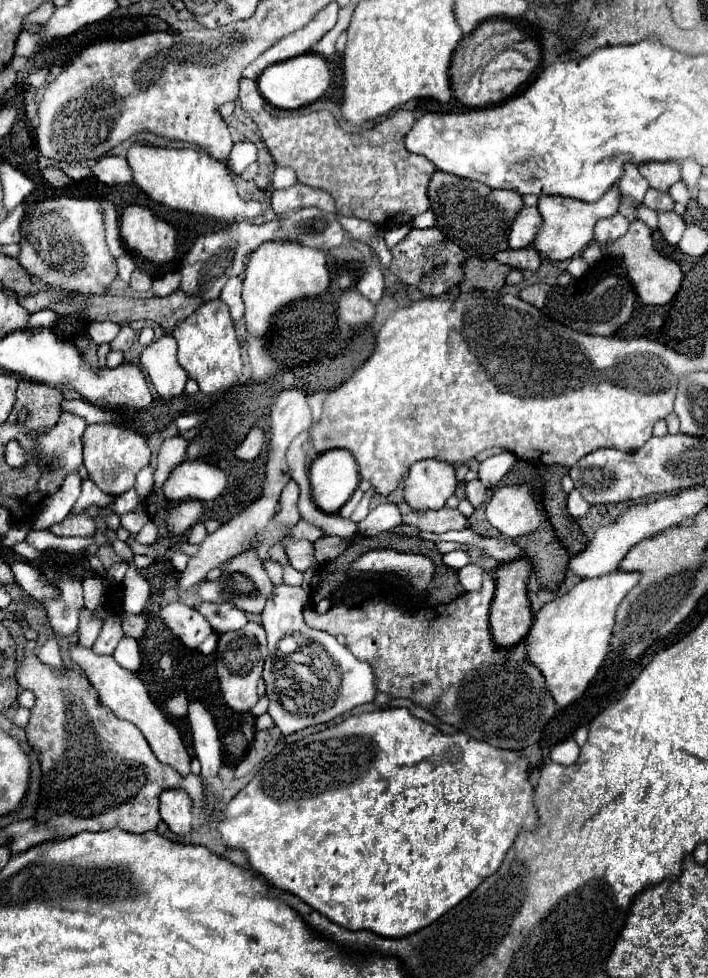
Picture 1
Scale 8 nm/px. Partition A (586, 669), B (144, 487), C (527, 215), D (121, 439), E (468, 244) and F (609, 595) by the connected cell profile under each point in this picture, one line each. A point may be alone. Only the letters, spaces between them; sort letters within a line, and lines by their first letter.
A F
B
C
D
E

